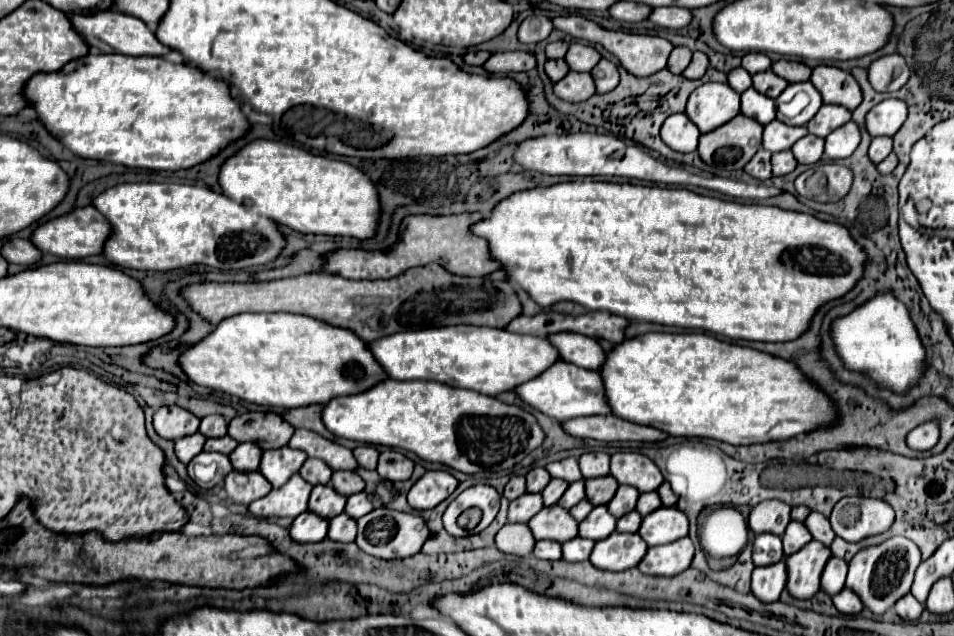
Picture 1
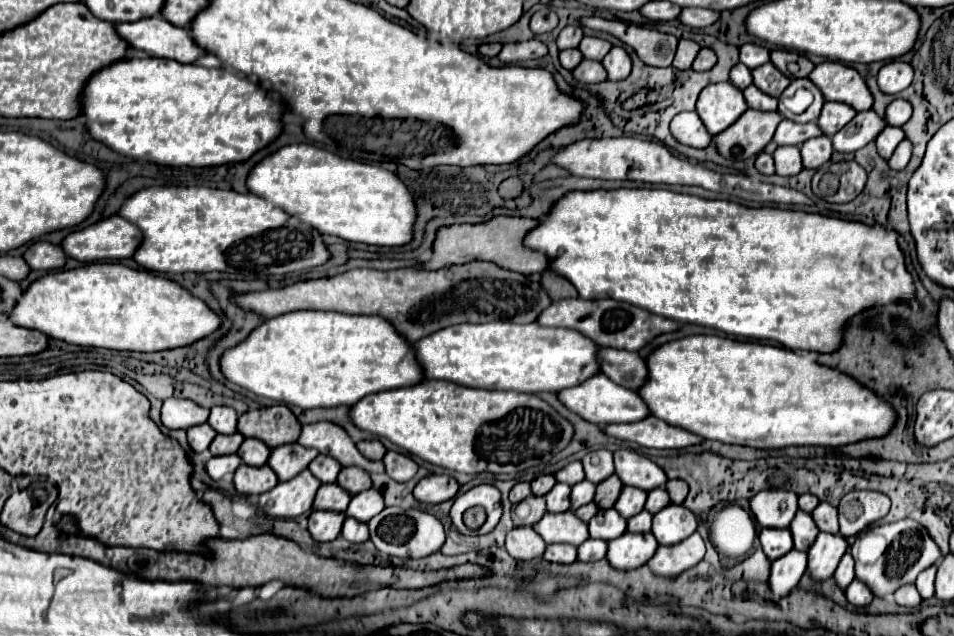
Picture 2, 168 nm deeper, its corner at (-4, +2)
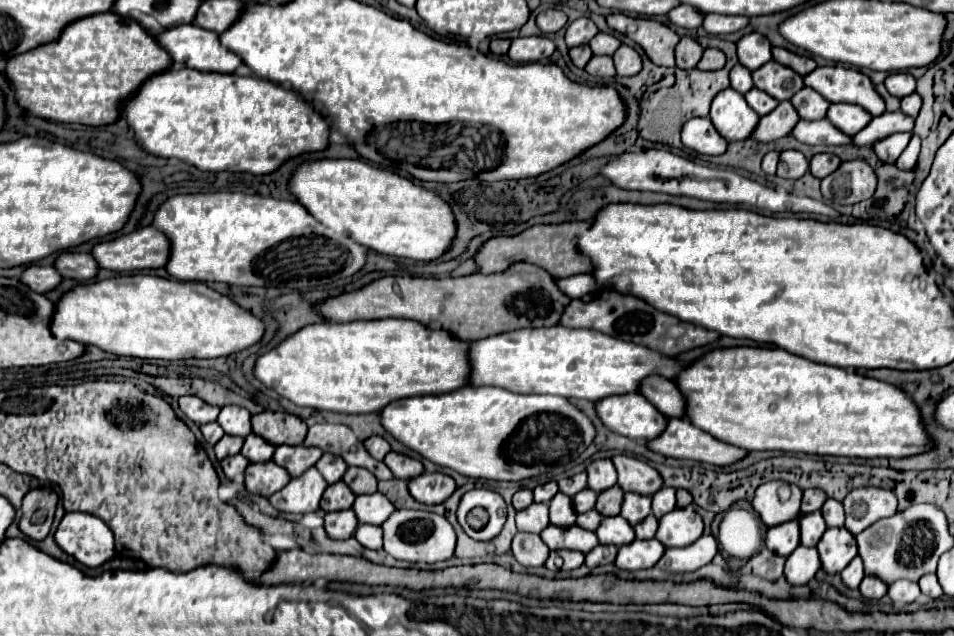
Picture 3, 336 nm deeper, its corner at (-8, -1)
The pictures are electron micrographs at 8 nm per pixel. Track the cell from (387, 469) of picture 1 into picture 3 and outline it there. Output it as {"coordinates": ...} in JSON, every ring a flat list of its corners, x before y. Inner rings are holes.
{"coordinates":[[389,452,385,456,385,464,393,472,393,476,401,478,401,480,411,480,411,478,423,474,423,464,419,460,413,460,413,458,405,456,405,454]]}

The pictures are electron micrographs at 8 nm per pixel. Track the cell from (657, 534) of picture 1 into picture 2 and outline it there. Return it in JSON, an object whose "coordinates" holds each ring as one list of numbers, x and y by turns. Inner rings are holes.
{"coordinates":[[667,505,653,515,653,529,659,545,675,545,687,539,697,529,697,517,683,505]]}

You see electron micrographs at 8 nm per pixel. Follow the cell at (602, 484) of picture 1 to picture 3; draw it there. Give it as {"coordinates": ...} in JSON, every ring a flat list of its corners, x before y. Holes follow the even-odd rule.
{"coordinates":[[619,486,609,488,607,492,601,492,597,496,597,510,601,512,601,516,617,516,623,504,623,490]]}

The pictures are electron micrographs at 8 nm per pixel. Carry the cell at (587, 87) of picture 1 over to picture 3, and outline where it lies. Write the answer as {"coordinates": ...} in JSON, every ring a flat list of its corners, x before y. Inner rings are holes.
{"coordinates":[[593,56,589,60,589,64,585,66,585,70,591,76,607,76,607,78,615,76,615,66,613,66,613,58,611,56]]}

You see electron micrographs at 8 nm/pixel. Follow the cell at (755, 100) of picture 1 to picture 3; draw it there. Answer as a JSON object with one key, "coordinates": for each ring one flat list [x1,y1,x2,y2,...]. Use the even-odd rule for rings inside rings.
{"coordinates":[[753,88,751,92,747,92,747,94,745,94,745,100,747,100,747,104,749,104,759,116,769,114,769,112,775,110,775,106,779,104,775,98,771,98,767,92,763,92,763,90,759,90,759,88]]}

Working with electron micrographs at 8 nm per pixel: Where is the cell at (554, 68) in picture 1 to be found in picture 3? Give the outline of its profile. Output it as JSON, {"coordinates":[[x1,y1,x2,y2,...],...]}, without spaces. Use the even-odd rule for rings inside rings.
{"coordinates":[[585,44,585,46,575,46,569,50,569,56,571,56,571,62,577,66,577,68,585,68,585,64,591,60,593,52,591,48]]}

